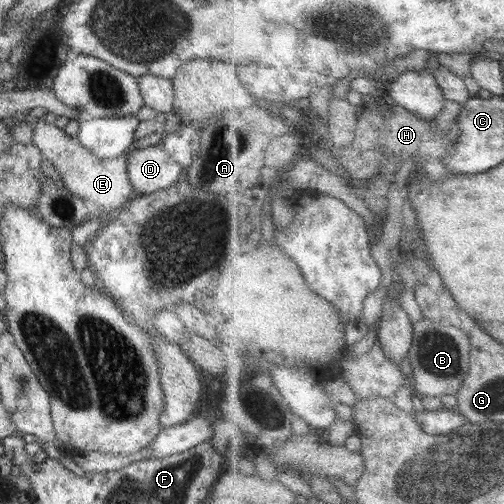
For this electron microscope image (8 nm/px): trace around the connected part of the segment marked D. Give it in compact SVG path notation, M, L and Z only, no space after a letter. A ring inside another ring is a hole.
M160 144L131 148L127 157L127 173L136 195L168 188L183 178L185 167L172 160Z

